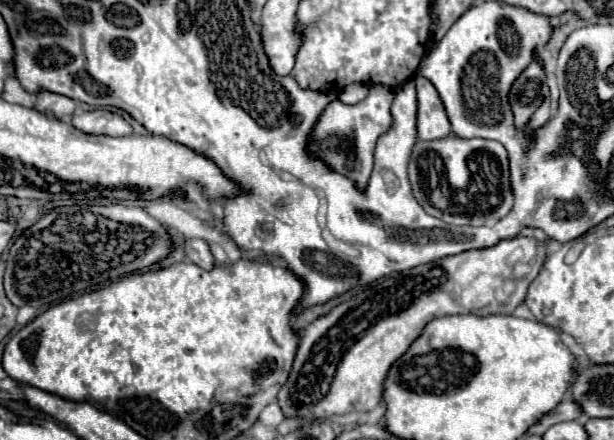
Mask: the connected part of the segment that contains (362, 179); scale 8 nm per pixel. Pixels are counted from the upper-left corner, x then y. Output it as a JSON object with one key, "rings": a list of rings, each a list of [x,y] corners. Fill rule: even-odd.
{"rings":[[[371,85],[369,95],[357,105],[345,105],[339,99],[327,103],[309,135],[309,155],[321,159],[329,169],[351,179],[359,191],[365,191],[373,169],[375,141],[391,127],[391,101],[393,91],[389,87]]]}

